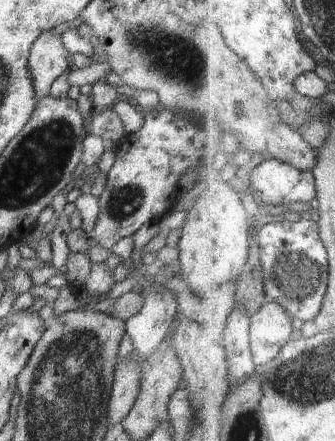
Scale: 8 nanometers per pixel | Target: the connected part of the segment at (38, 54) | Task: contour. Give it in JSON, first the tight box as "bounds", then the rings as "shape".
{"bounds":[28,30,71,101],"shape":[[[49,30],[43,32],[30,49],[28,72],[32,79],[34,98],[41,101],[50,96],[53,82],[71,69],[69,54],[63,47],[60,35]]]}

